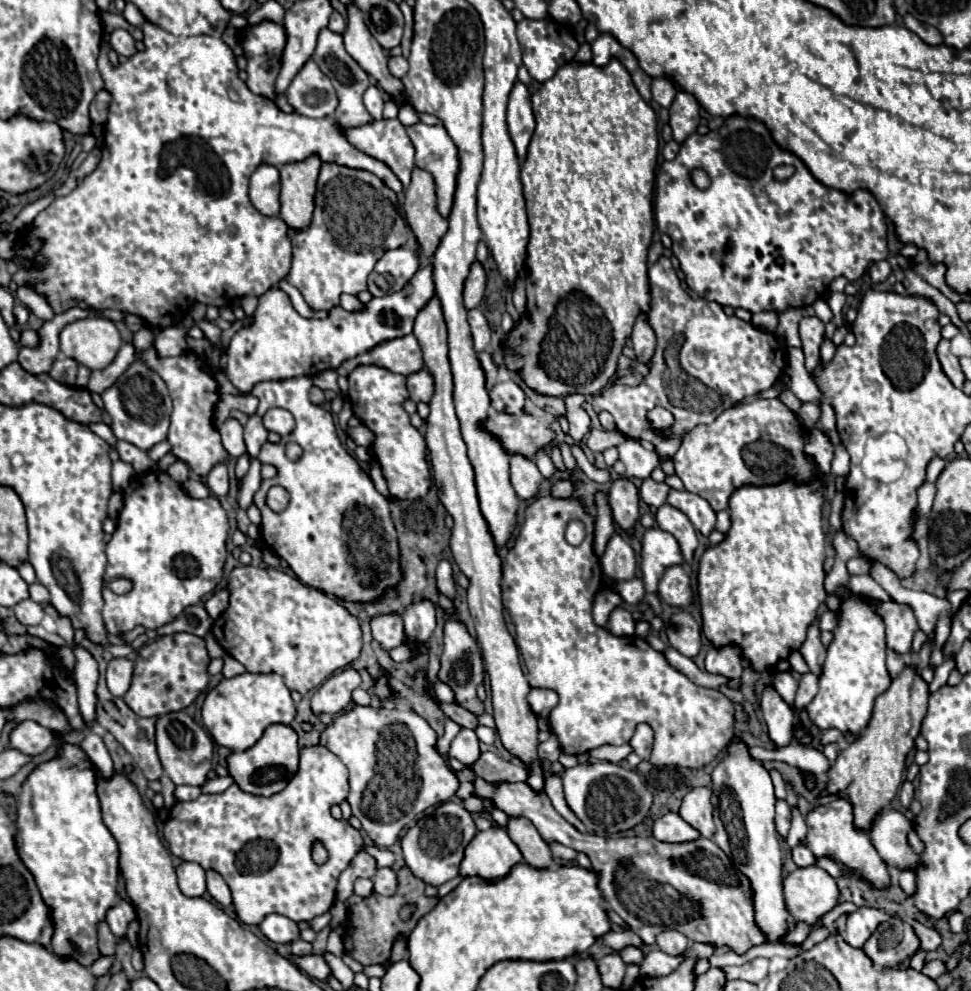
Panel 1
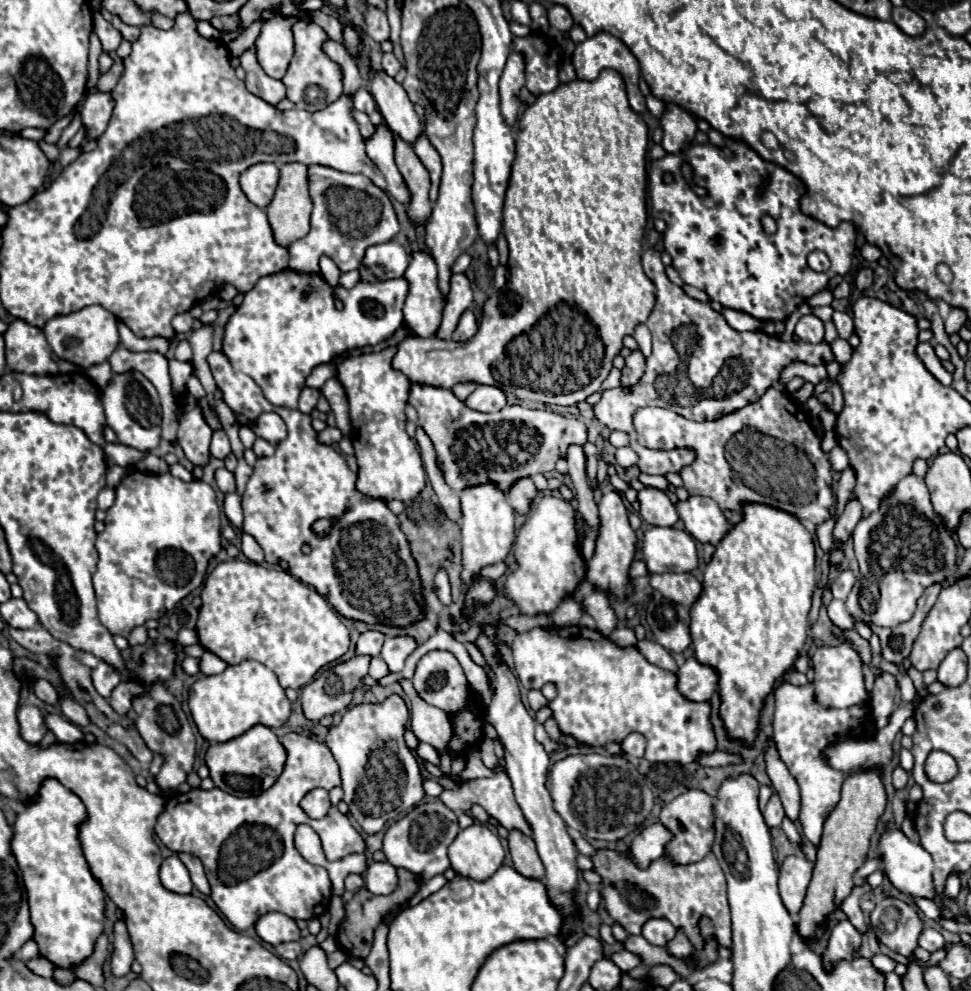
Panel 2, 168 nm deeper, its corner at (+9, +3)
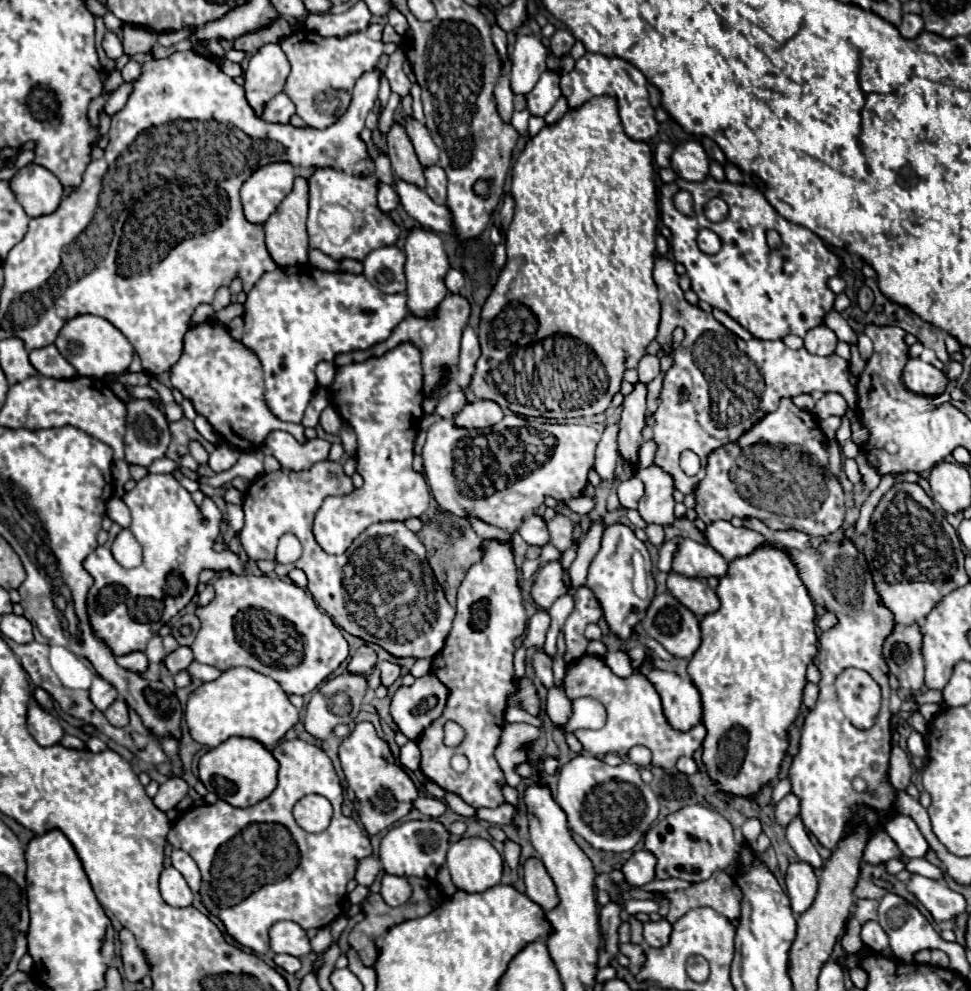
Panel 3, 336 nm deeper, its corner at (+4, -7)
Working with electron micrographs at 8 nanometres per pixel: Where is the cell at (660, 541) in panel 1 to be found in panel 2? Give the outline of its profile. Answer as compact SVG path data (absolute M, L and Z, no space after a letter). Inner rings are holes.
M650 528L644 532L644 562L650 574L692 572L698 566L694 538L678 528Z

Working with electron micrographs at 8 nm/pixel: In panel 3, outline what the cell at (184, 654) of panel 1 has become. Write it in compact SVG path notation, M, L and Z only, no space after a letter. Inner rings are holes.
M115 700L107 710L105 710L105 716L107 720L113 724L113 726L127 726L129 724L129 710L127 710L127 704L123 700Z

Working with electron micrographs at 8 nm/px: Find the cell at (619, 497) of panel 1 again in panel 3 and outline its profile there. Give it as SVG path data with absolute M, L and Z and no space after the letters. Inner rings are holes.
M609 524L605 526L603 532L603 540L601 540L601 550L597 552L597 556L593 558L591 566L589 566L589 576L587 576L587 586L593 590L593 594L597 596L605 620L609 624L609 628L619 636L619 638L627 638L633 630L633 626L645 616L647 606L651 604L653 596L655 596L655 582L649 582L649 596L643 600L633 592L633 564L631 564L631 556L635 550L641 550L643 558L645 558L645 570L647 576L651 578L651 558L647 552L647 546L633 534L633 530L625 524Z

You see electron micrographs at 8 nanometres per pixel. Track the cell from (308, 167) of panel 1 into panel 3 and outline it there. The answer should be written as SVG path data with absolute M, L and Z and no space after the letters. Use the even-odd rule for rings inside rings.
M297 176L293 190L285 196L285 200L279 204L279 208L269 216L269 220L263 224L265 238L267 238L267 250L271 258L277 262L277 266L297 266L307 262L307 212L309 212L309 188L307 180Z

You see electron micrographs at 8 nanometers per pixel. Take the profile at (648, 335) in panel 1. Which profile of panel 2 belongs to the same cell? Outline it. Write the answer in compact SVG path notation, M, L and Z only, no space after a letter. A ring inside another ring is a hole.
M634 350L628 358L626 358L626 366L622 368L622 378L620 378L620 386L624 390L630 390L632 386L636 386L640 382L644 374L644 356L642 352Z

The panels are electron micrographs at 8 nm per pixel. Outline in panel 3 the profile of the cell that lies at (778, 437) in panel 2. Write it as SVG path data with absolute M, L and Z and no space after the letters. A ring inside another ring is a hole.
M783 398L779 408L765 414L757 426L749 428L737 442L729 442L713 454L709 454L707 476L697 484L695 490L695 512L709 524L715 520L737 518L759 518L771 530L801 530L809 536L827 536L843 524L843 488L829 470L829 454L825 448L825 436L817 426L817 418L799 410L789 398Z

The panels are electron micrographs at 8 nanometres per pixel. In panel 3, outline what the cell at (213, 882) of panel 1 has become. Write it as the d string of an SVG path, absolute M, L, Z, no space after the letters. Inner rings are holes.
M173 850L171 860L173 860L173 866L185 876L189 888L193 892L199 892L199 888L201 888L201 872L199 872L195 860L187 852L183 852L183 850Z

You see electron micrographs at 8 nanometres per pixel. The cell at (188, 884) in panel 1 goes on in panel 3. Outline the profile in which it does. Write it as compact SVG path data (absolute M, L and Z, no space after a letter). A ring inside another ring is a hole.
M173 866L161 872L159 886L161 886L161 896L169 906L191 906L193 892L189 890L189 884L185 882L183 874Z

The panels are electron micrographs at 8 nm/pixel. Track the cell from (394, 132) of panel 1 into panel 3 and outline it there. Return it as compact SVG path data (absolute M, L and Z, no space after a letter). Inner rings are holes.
M395 180L393 188L399 196L401 206L405 208L405 212L415 218L423 228L429 228L433 232L453 232L453 224L451 224L451 214L447 206L439 206L435 204L425 190L417 188L415 184L403 182L403 180Z

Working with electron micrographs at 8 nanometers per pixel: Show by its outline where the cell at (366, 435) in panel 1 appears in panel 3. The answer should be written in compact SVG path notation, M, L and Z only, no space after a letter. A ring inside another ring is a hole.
M275 430L261 444L263 454L271 454L287 470L305 470L315 462L329 458L331 444L327 440L315 438L307 444L299 444L289 432Z

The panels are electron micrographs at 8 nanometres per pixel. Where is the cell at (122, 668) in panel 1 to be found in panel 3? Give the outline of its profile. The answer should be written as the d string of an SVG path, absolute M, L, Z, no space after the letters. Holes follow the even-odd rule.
M95 676L93 678L93 684L91 684L91 688L89 688L89 696L91 696L91 702L101 710L101 712L105 712L115 700L117 700L117 690L109 684L109 682L105 682L101 676Z

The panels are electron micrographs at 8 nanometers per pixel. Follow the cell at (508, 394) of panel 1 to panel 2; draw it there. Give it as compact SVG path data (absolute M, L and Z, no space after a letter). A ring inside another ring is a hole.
M476 386L476 390L464 400L464 404L478 412L498 412L506 406L506 394L500 388Z

